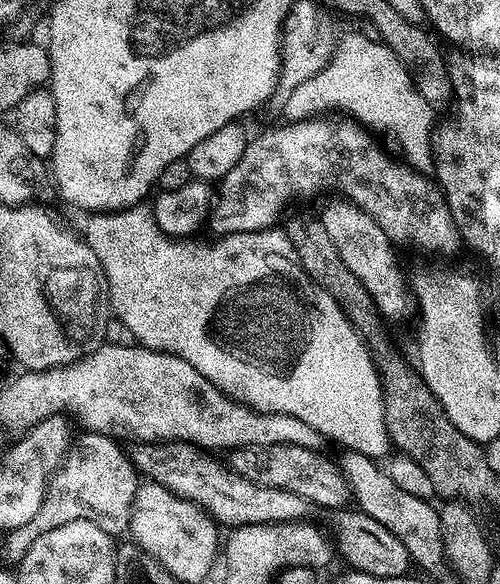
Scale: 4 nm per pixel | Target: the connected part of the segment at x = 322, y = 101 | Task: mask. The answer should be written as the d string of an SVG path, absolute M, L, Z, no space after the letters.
M347 35L330 52L327 64L315 76L310 77L304 84L293 90L287 102L282 104L283 119L298 121L309 119L325 113L329 107L341 107L350 118L374 129L376 132L387 130L396 131L403 142L406 162L416 171L430 172L433 167L433 131L431 135L431 115L433 108L426 103L425 98L414 87L411 72L378 38L362 39L359 35Z

